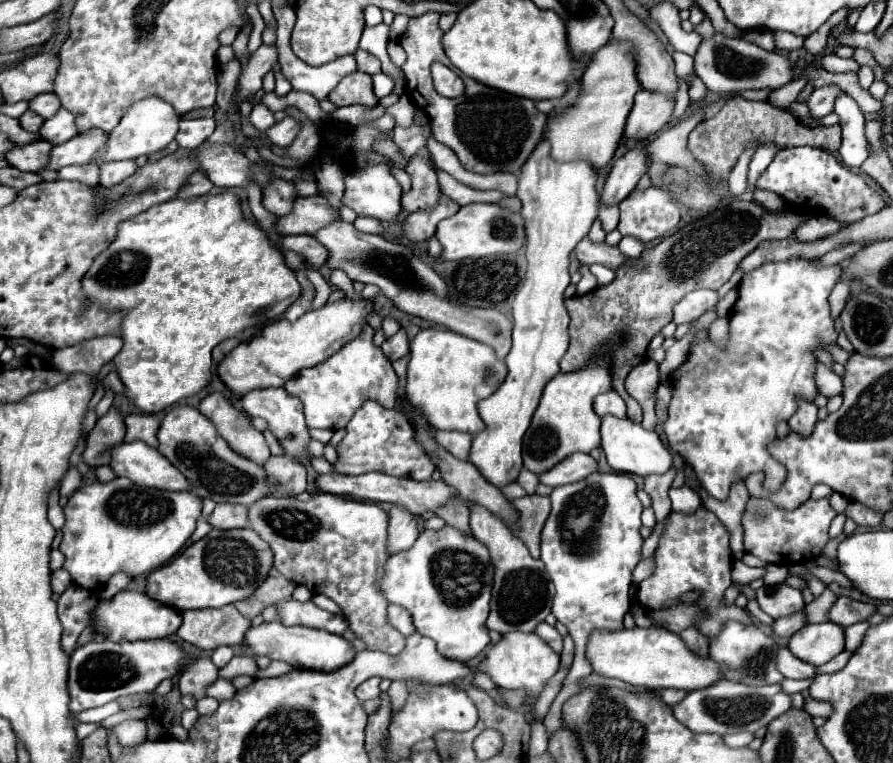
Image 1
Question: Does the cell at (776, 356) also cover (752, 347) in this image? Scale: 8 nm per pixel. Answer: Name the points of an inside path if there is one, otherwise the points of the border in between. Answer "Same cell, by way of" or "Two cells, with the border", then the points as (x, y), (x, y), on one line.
Same cell, by way of (769, 354)

